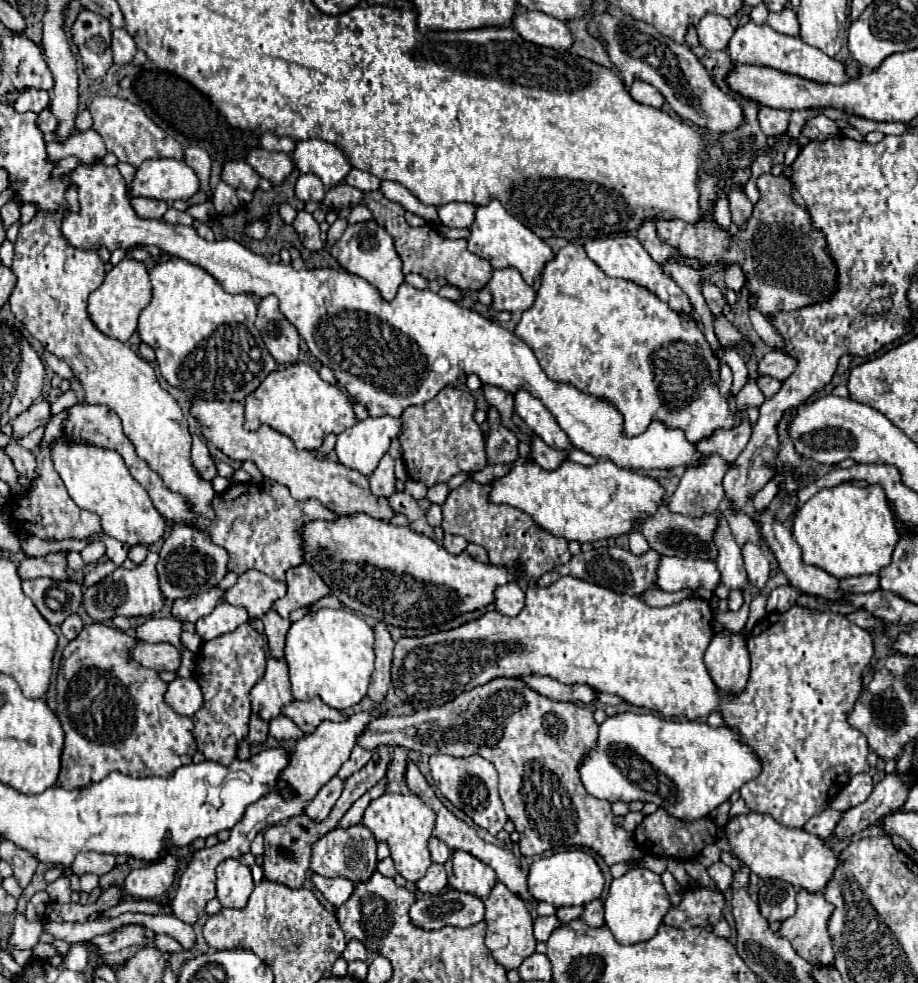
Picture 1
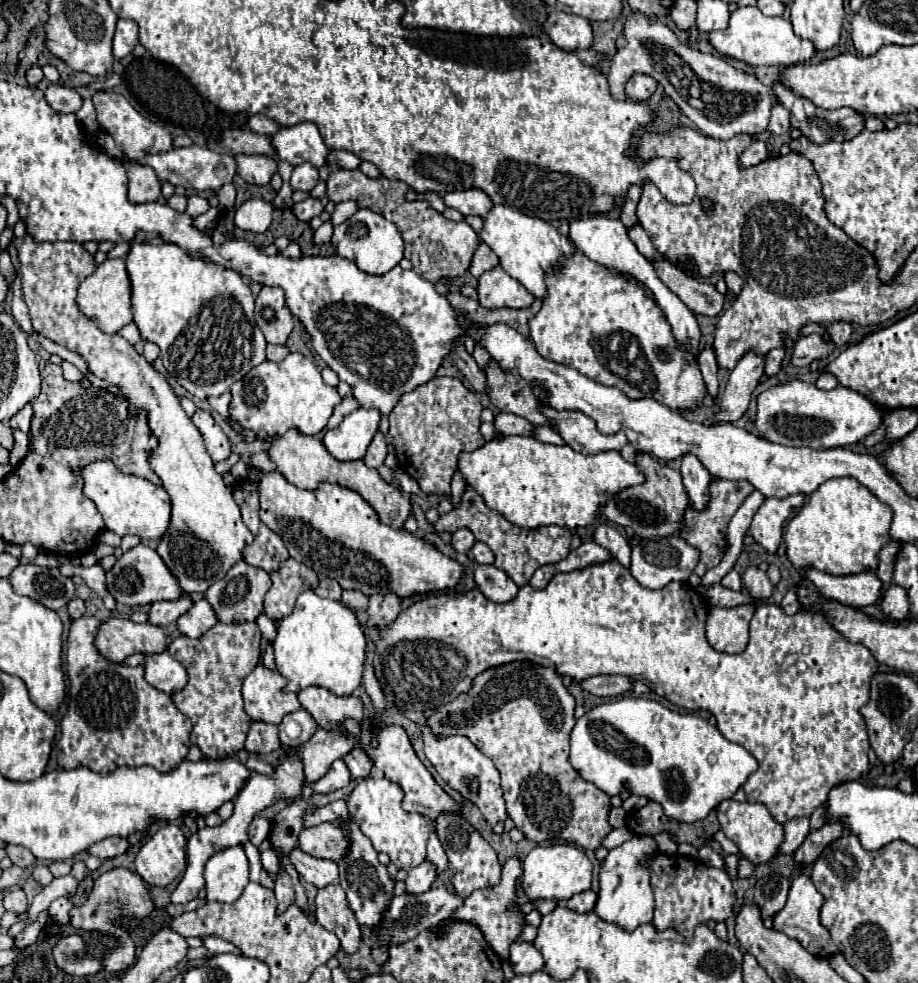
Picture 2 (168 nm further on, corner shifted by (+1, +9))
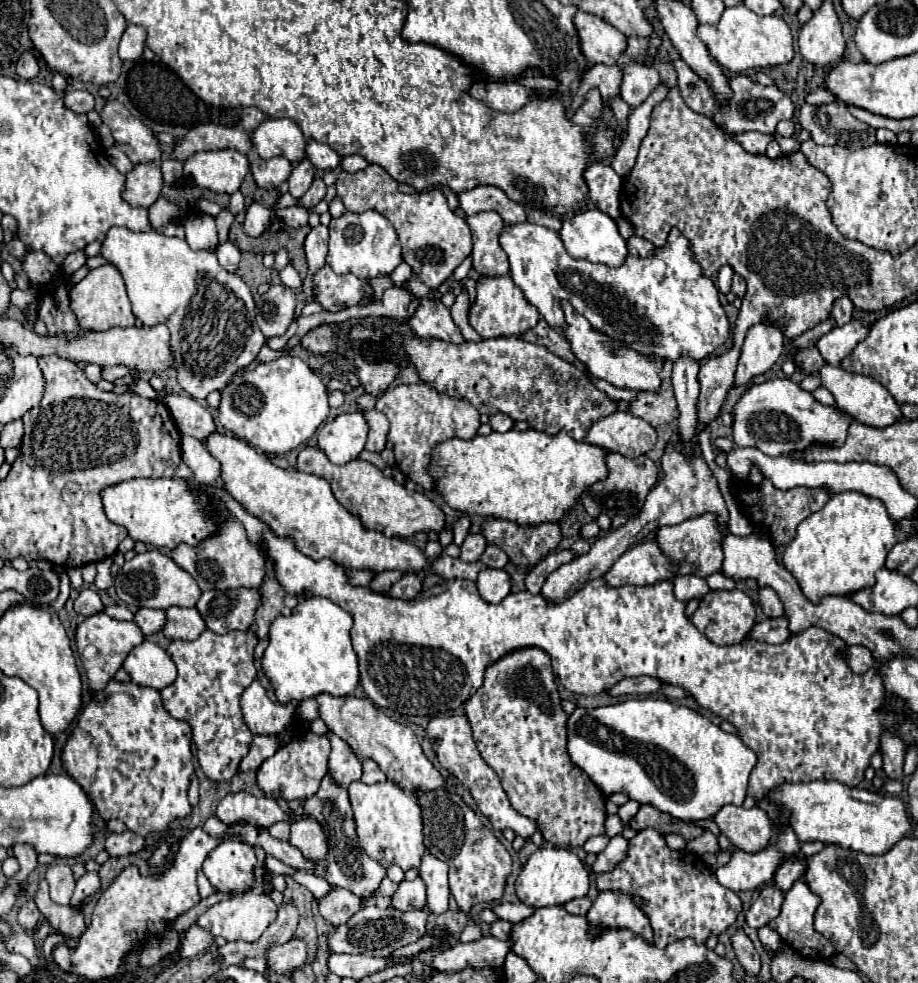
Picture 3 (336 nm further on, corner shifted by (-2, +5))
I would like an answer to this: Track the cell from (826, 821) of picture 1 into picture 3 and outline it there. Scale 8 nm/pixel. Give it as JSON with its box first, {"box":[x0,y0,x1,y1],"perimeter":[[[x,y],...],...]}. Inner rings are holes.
{"box":[716,829,800,893],"perimeter":[[[784,829],[776,843],[770,843],[760,853],[746,853],[746,851],[734,851],[728,865],[718,867],[716,879],[720,885],[732,889],[734,893],[756,889],[762,883],[772,881],[772,875],[776,873],[778,865],[796,855],[800,851],[800,841],[796,841],[796,835],[792,829]]]}

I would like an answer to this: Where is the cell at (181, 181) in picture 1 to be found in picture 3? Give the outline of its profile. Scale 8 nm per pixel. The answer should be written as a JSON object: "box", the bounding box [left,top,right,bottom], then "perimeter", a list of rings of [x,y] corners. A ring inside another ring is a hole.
{"box":[184,149,250,193],"perimeter":[[[236,149],[204,151],[184,161],[184,179],[216,193],[234,193],[250,171],[250,161]]]}

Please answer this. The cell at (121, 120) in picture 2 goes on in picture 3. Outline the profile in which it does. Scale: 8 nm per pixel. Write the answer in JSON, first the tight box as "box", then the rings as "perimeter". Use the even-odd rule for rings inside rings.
{"box":[100,101,162,163],"perimeter":[[[108,101],[108,105],[102,109],[100,117],[110,127],[116,145],[128,155],[128,159],[132,163],[160,161],[162,149],[158,145],[158,139],[122,103]]]}

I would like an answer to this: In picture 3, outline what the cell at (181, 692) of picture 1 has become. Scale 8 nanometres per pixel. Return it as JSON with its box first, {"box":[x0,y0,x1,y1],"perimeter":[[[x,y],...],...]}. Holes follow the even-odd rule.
{"box":[122,639,176,691],"perimeter":[[[146,639],[126,655],[122,667],[132,677],[132,683],[158,691],[176,679],[174,661],[160,645],[150,643]]]}

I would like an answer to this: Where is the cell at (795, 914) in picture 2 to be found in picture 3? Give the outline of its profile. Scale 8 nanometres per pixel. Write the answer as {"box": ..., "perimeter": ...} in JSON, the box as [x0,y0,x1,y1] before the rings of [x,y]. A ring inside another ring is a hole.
{"box":[768,879,836,961],"perimeter":[[[798,879],[798,881],[792,885],[792,889],[784,895],[784,903],[782,903],[780,915],[778,915],[776,919],[772,919],[772,921],[768,923],[768,927],[774,929],[774,931],[778,931],[780,937],[782,937],[796,953],[800,953],[802,957],[824,961],[824,959],[834,957],[834,955],[836,955],[836,949],[834,949],[834,945],[832,945],[826,937],[822,937],[818,931],[814,931],[814,913],[816,913],[818,905],[820,905],[820,897],[818,897],[816,893],[812,893],[802,879]]]}

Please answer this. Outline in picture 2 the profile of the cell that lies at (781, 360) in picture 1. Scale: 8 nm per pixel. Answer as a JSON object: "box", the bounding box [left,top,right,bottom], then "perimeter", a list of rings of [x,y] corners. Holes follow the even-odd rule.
{"box":[791,335,835,367],"perimeter":[[[809,335],[809,337],[799,337],[795,341],[795,349],[791,355],[791,363],[795,367],[807,367],[811,361],[827,357],[835,345],[831,341],[823,341],[819,335]]]}

